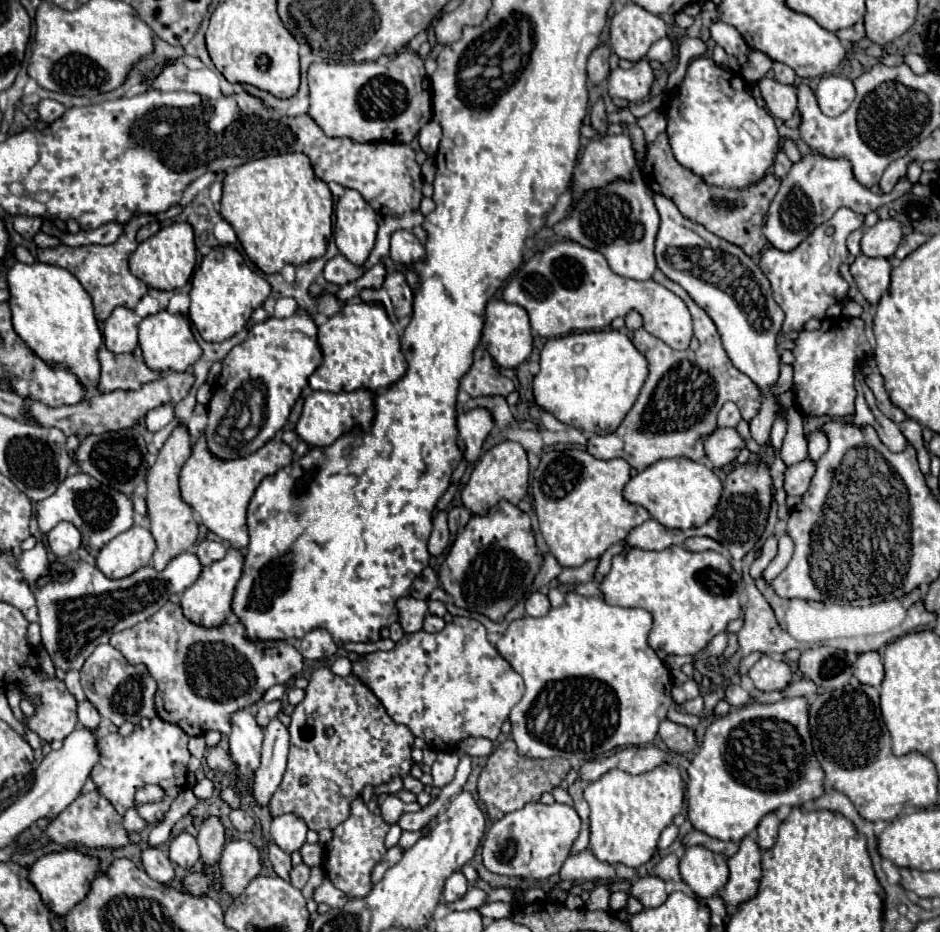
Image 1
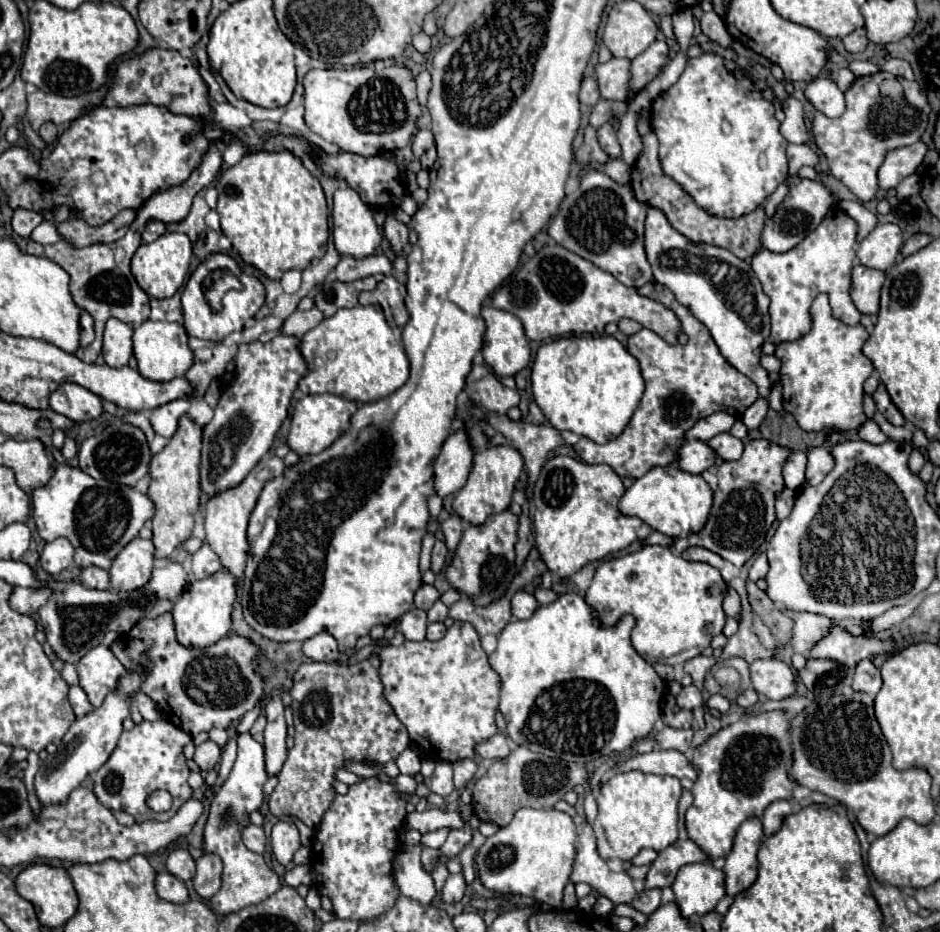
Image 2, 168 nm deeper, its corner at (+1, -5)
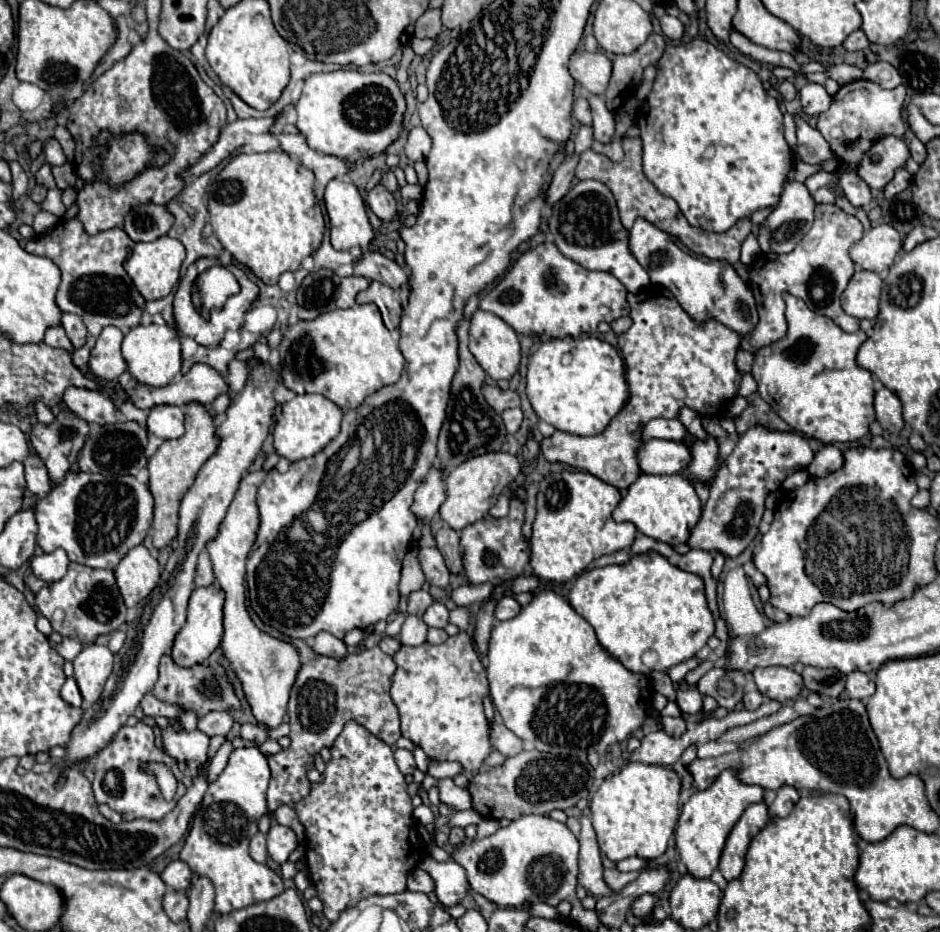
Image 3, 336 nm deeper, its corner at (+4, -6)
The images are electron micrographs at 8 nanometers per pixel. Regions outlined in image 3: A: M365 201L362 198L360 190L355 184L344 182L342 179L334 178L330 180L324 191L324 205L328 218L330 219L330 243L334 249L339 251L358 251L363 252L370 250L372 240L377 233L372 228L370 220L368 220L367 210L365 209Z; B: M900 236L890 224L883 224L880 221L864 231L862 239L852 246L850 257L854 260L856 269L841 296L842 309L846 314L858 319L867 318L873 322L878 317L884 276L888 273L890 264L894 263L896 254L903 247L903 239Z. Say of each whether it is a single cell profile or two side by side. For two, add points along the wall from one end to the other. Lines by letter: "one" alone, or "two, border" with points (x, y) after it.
A: one
B: two, border (856, 268), (875, 271), (883, 276)

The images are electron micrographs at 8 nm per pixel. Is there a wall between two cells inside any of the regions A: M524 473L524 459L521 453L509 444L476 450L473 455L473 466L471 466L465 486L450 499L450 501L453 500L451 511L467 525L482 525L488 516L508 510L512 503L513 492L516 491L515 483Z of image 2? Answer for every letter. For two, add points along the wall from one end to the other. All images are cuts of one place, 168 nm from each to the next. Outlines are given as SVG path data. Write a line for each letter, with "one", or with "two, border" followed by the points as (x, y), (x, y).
A: one

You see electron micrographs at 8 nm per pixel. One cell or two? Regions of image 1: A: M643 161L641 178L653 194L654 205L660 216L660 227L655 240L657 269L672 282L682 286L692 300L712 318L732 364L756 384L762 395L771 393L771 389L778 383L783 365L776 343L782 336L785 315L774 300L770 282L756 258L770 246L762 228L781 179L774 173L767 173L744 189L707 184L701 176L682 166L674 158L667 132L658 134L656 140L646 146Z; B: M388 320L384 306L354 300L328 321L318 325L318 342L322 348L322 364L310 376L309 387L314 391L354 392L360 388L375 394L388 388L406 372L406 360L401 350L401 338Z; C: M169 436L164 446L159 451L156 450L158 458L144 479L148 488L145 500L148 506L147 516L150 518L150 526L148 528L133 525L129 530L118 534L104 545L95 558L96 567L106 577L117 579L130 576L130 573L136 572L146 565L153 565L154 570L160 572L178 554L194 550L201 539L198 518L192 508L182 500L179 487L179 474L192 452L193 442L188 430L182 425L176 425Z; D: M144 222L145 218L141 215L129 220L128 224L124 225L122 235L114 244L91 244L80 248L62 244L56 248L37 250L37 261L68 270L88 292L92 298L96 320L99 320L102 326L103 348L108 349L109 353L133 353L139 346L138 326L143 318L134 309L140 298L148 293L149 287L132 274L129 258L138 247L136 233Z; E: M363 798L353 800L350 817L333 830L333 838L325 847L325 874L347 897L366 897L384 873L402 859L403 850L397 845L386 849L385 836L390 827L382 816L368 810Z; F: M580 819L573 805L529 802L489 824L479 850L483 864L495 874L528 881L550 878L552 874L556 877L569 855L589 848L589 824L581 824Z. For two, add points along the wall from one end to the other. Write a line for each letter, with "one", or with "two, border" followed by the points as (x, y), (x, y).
A: two, border (653, 194), (662, 193), (683, 215), (735, 243), (755, 258)
B: one
C: two, border (149, 528), (155, 544), (150, 558), (151, 564)
D: two, border (133, 309), (119, 305), (100, 322)
E: two, border (387, 850), (371, 869), (370, 882), (372, 885)
F: two, border (581, 824), (579, 834), (570, 845), (570, 854)

